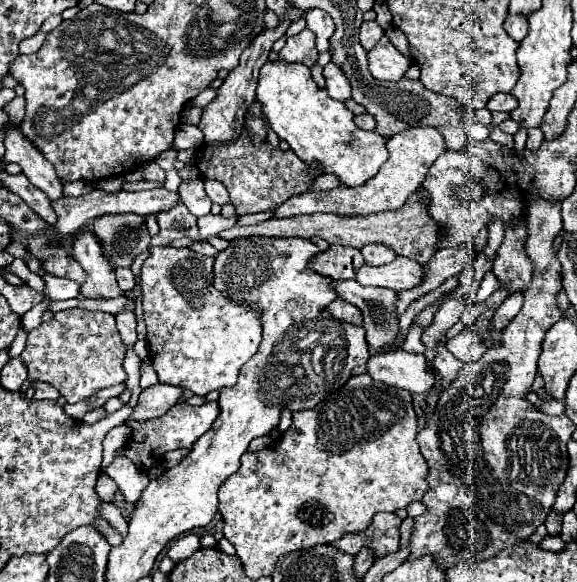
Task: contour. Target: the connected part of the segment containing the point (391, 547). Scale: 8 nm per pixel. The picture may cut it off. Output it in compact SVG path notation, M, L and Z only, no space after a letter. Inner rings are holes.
M391 512L377 514L371 526L367 526L367 530L359 534L345 534L343 538L331 542L331 546L349 556L357 556L361 548L369 548L373 550L375 558L383 558L387 554L401 550L401 532L399 532L401 522L403 520L397 514Z

